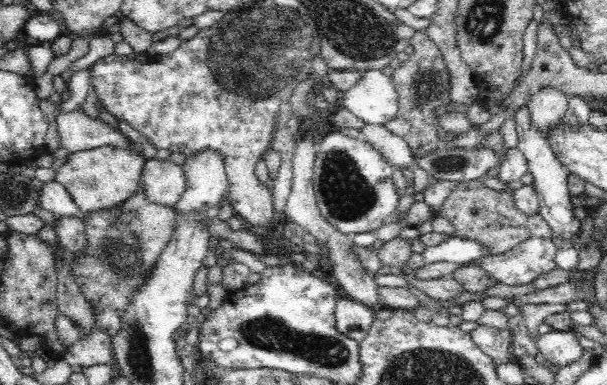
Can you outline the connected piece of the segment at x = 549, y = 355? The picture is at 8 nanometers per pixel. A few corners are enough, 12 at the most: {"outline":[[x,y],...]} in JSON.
{"outline":[[573,330],[536,338],[540,354],[555,368],[576,362],[585,348]]}

